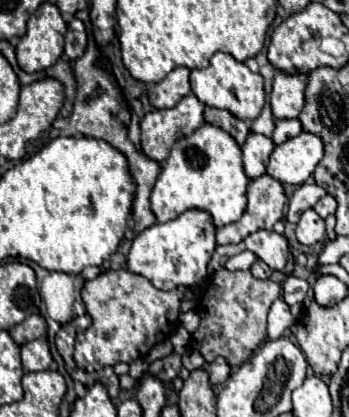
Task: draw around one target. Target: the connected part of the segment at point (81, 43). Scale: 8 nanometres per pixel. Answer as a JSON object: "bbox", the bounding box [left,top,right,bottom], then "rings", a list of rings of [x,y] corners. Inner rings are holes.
{"bbox":[65,19,87,61],"rings":[[[79,19],[69,21],[69,29],[65,33],[65,55],[75,61],[85,53],[87,47],[87,29]]]}

